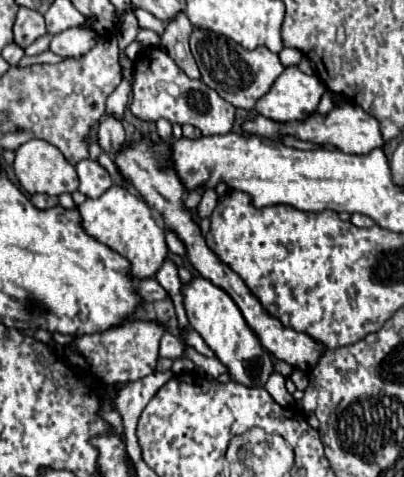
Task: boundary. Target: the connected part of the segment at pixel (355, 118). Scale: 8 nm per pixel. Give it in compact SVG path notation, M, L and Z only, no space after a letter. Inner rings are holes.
M345 103L343 107L335 107L325 117L319 115L319 113L313 113L313 115L309 115L309 119L305 119L301 123L275 123L271 119L259 115L253 121L243 123L243 129L253 133L253 135L273 137L273 139L279 139L281 133L289 133L289 135L293 135L297 139L311 141L311 143L317 143L317 145L331 145L331 147L337 147L343 153L351 153L351 155L367 155L373 149L383 149L385 143L387 143L383 139L379 119L375 119L371 113L363 111L359 105L353 105L353 103Z

